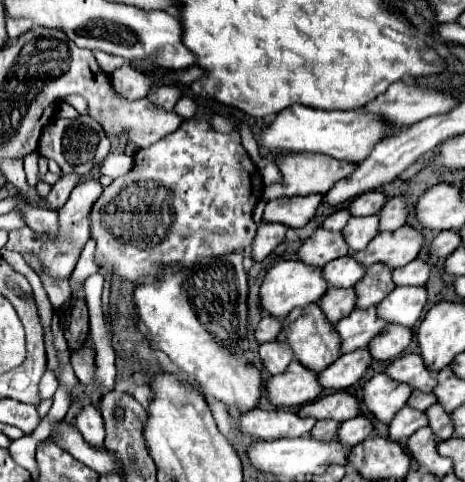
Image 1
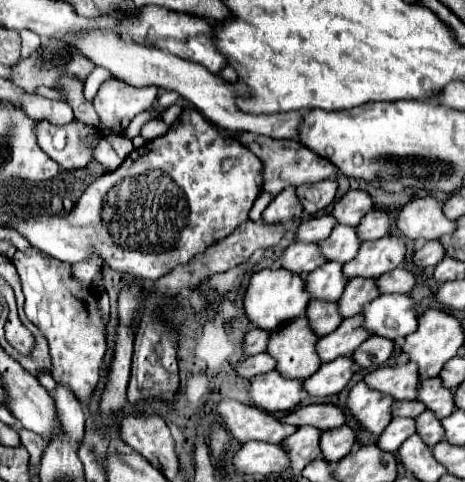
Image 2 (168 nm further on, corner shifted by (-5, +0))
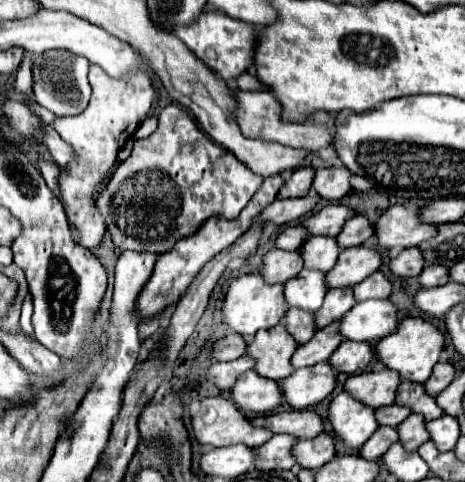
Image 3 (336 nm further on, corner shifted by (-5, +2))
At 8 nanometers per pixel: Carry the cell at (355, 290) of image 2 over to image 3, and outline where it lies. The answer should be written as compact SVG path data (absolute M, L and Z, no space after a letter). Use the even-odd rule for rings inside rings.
M332 288L328 290L322 308L316 312L316 326L324 328L334 320L340 320L352 306L356 304L354 300L354 290L352 288Z

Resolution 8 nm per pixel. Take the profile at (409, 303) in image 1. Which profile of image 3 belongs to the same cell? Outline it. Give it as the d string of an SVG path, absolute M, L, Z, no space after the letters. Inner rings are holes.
M390 300L358 302L340 320L340 330L346 340L376 342L398 330L398 308Z

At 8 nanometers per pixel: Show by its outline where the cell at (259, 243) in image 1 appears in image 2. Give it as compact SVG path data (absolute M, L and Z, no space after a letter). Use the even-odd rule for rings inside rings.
M284 188L262 214L266 224L292 224L302 218L302 204L298 204L296 188Z

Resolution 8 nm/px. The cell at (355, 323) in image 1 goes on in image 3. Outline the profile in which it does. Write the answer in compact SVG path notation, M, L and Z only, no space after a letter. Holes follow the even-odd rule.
M332 322L330 326L318 330L318 334L314 334L314 338L306 344L302 344L296 352L294 352L294 366L296 368L304 368L304 366L314 366L318 362L326 362L326 358L330 358L330 354L334 354L334 350L344 342L344 336L340 334L340 326L338 322Z

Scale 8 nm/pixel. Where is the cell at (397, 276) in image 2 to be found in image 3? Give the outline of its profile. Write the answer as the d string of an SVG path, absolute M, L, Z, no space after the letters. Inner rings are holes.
M374 272L370 278L354 286L354 296L358 302L368 298L390 298L392 282L384 272Z

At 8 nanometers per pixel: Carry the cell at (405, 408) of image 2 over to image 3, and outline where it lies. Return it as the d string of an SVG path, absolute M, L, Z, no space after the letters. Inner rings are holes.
M382 406L380 410L376 410L376 418L380 424L388 424L388 426L398 426L400 422L404 422L408 416L412 414L410 408L406 406Z

